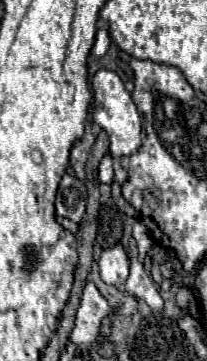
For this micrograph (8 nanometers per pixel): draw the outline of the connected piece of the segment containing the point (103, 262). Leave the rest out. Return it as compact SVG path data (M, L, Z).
M121 245L105 249L99 257L99 269L101 269L101 279L105 283L121 289L129 277L129 259L125 255L125 249Z

